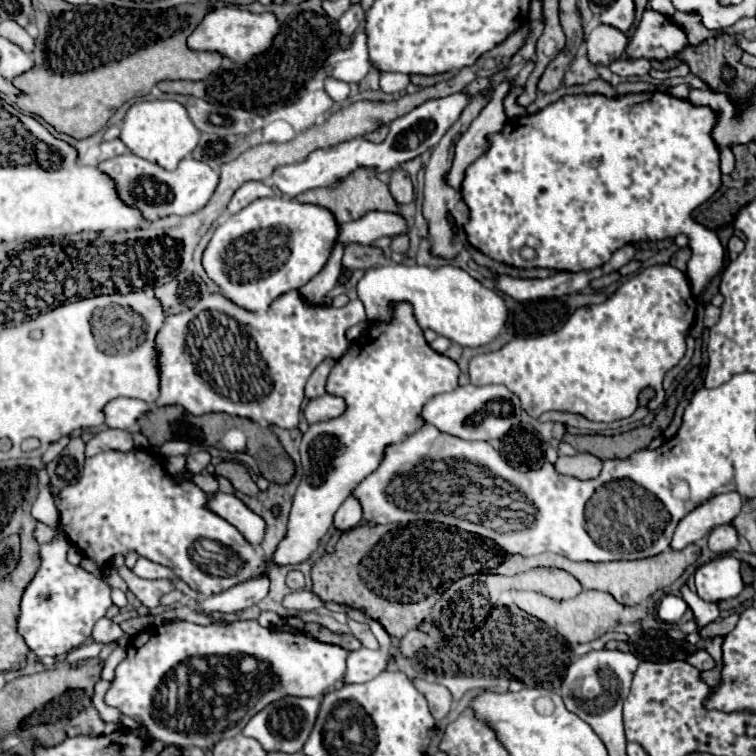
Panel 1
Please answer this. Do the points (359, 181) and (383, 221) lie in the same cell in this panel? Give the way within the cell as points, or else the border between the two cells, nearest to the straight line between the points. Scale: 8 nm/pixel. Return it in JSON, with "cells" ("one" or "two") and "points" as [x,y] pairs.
{"cells":"two","points":[[339,225],[359,220],[368,212],[373,211],[400,214]]}

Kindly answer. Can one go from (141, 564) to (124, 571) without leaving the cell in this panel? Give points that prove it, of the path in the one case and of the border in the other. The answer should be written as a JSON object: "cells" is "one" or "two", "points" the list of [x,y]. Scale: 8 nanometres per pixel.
{"cells":"two","points":[[132,569],[132,572],[136,574],[136,576],[139,576],[140,578],[152,580],[161,578],[172,580]]}

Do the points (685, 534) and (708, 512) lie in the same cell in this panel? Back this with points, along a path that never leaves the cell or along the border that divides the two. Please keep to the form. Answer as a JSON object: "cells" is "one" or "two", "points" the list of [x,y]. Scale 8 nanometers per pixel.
{"cells":"one","points":[[695,523]]}

